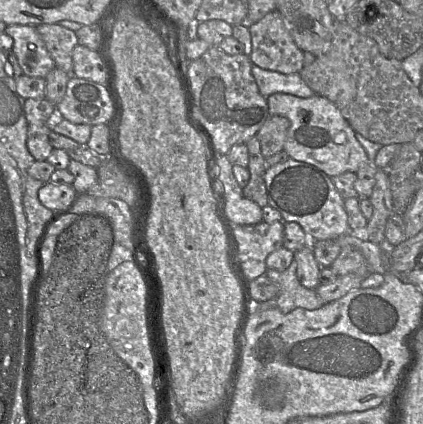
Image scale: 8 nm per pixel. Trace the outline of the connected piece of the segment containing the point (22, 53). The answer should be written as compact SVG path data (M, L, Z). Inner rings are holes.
M7 25L4 33L14 41L12 52L24 75L46 78L48 73L56 68L56 64L35 26Z

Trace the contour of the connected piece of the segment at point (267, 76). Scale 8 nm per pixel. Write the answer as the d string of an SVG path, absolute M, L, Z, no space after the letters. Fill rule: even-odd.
M252 64L252 74L260 93L266 98L274 93L286 93L301 98L316 95L304 82L299 73L283 74L276 71L265 70Z

